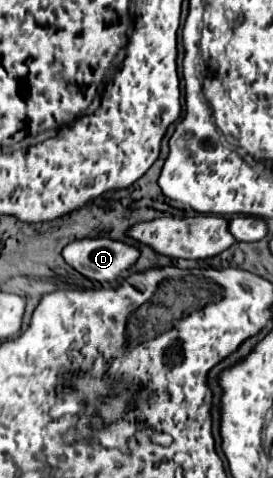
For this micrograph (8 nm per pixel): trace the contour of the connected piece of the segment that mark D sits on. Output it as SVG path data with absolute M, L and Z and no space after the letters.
M109 237L73 241L63 249L65 261L87 279L119 281L139 259L139 247Z

